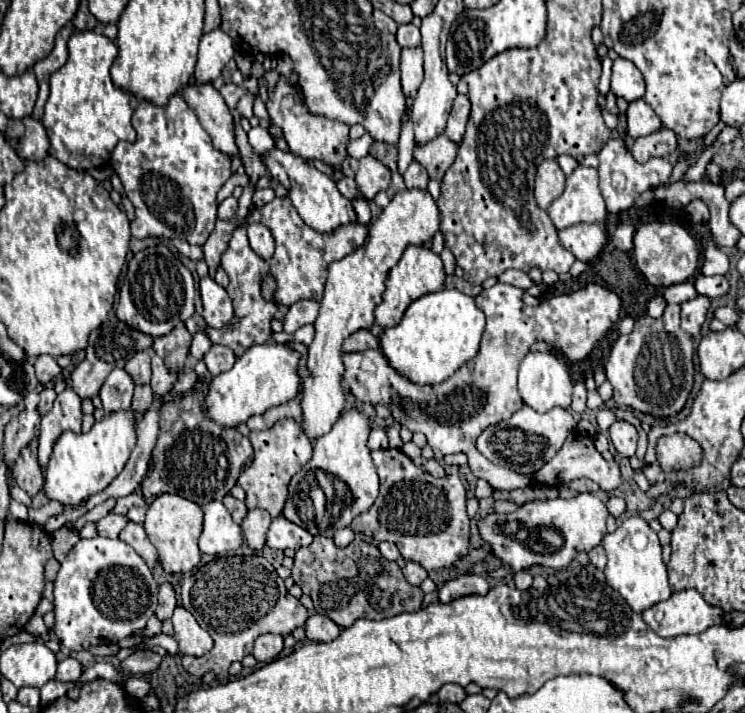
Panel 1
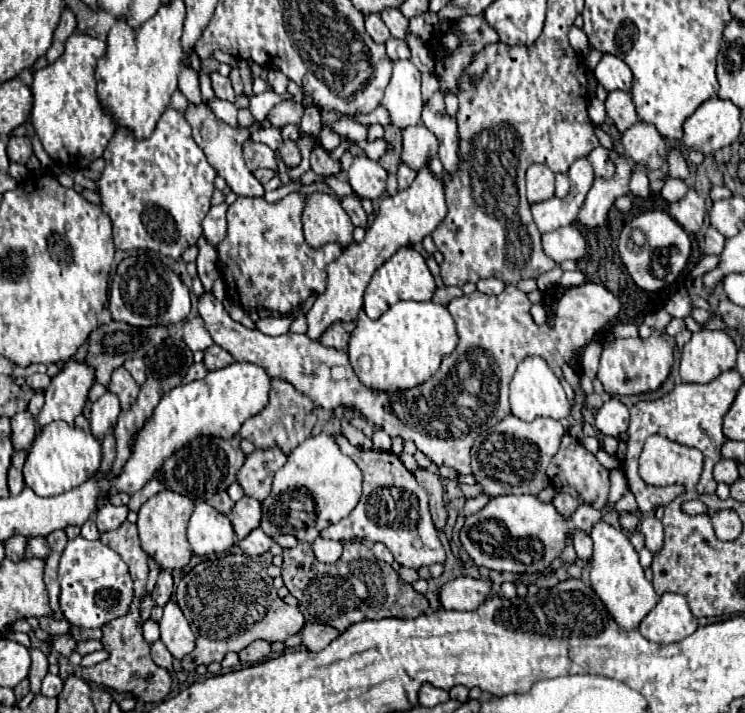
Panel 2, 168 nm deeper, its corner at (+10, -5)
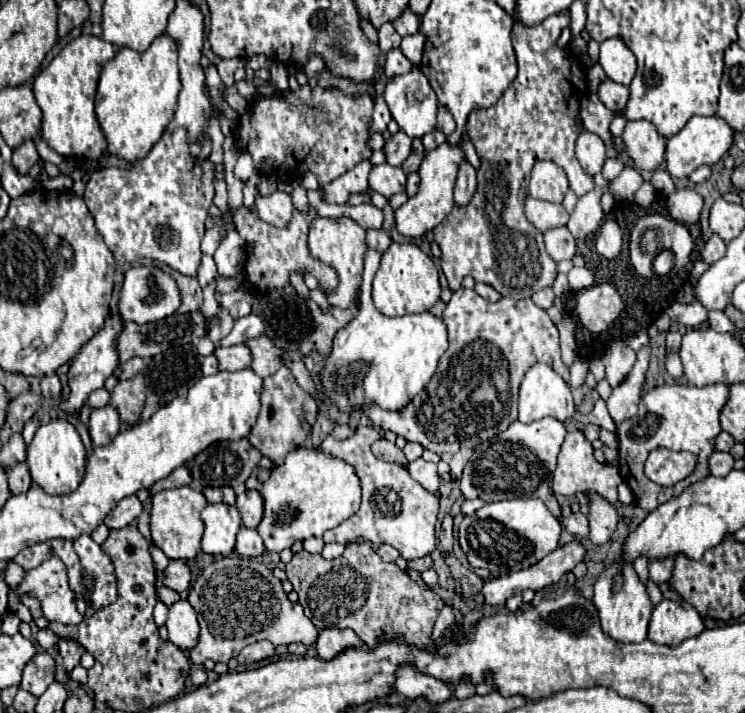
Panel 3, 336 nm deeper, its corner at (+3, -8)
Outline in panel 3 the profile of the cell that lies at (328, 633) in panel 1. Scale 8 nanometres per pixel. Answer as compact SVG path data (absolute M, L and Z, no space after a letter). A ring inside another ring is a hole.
M327 628L319 632L319 638L315 642L317 654L323 660L331 660L339 652L343 652L347 646L363 646L359 636L353 630L339 630L339 628Z

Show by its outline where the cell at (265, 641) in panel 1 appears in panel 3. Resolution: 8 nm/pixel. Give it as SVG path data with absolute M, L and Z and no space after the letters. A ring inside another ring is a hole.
M261 640L261 642L255 642L251 646L245 646L241 650L241 654L237 656L237 660L239 660L239 664L253 664L253 662L271 658L273 654L275 654L275 646L267 640Z

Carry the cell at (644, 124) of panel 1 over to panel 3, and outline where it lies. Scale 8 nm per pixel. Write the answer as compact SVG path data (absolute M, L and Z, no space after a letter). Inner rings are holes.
M603 80L599 86L599 98L601 102L613 110L613 112L623 112L627 106L627 98L629 98L629 88L623 84L617 84L613 80Z

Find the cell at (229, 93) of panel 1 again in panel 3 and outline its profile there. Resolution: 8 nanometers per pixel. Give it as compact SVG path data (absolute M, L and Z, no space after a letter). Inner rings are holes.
M233 58L233 60L221 60L219 64L217 64L217 72L219 72L219 76L221 76L221 82L223 82L223 86L225 86L225 90L229 90L235 82L233 82L233 72L235 72L235 68L237 66L243 66L245 64L245 60L243 58Z

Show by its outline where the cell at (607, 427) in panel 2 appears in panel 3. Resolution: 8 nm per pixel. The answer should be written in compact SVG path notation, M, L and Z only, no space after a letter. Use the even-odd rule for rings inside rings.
M643 346L637 352L637 362L631 374L625 378L625 382L613 388L613 394L607 400L607 410L615 422L623 422L637 414L637 404L641 400L641 388L645 382L645 370L647 370L649 356L651 356L651 348Z

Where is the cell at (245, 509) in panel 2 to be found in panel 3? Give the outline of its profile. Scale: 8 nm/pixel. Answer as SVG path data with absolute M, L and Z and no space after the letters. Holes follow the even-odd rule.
M243 490L237 494L237 510L243 520L243 526L257 528L263 518L263 498L257 490Z

